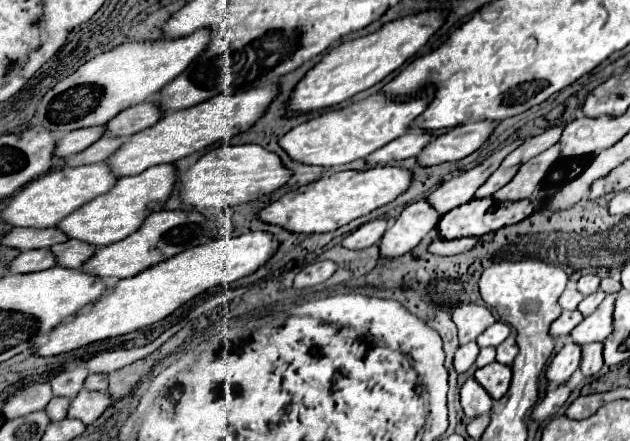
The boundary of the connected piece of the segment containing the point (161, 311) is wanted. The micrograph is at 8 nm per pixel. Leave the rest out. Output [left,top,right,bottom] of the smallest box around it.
[34,232,276,356]

